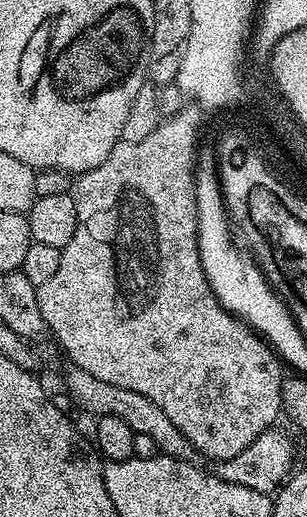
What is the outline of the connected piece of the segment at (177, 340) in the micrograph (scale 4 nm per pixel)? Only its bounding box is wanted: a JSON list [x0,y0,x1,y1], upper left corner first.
[36,140,285,462]

